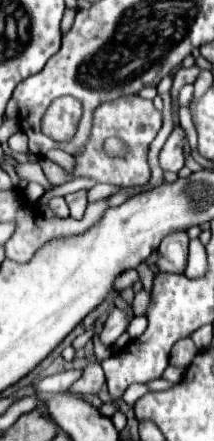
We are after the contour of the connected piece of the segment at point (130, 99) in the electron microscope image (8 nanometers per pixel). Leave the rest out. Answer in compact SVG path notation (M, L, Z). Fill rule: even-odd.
M137 94L131 96L121 96L113 102L105 102L95 108L93 112L93 128L89 134L89 140L85 146L75 154L75 168L73 172L67 172L59 164L39 158L39 164L47 176L47 180L55 186L61 186L65 182L71 182L75 178L93 178L95 182L107 182L107 184L117 184L117 186L143 186L149 182L151 170L147 164L147 152L149 144L157 136L161 128L161 112L155 110L151 100L145 100ZM107 138L119 138L125 142L125 154L123 156L109 156L105 152L105 140Z

